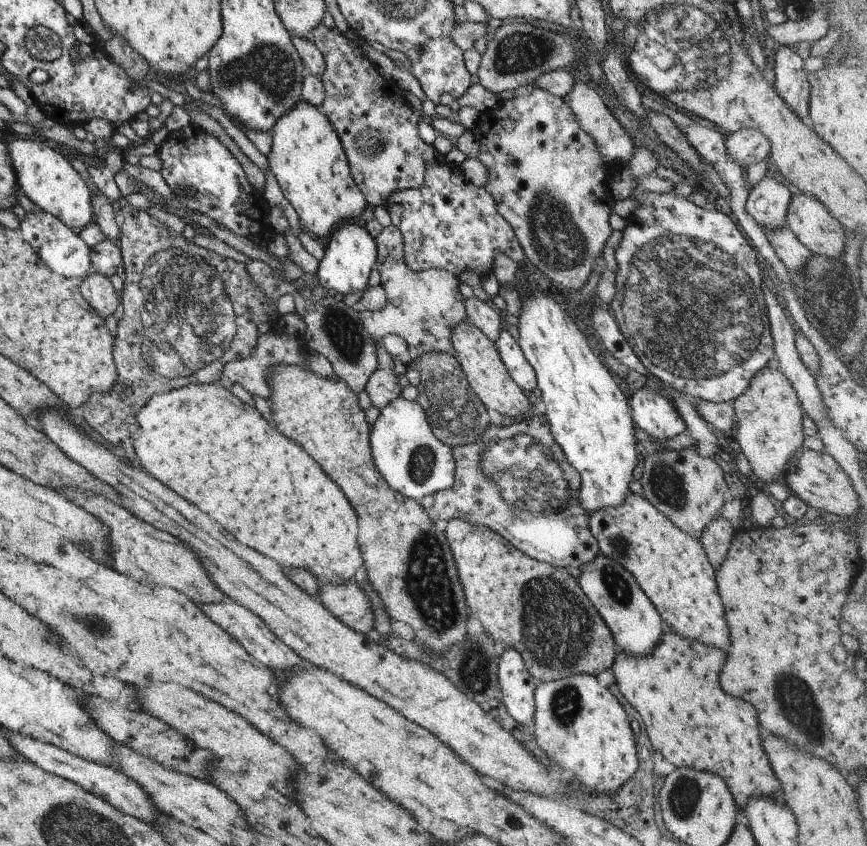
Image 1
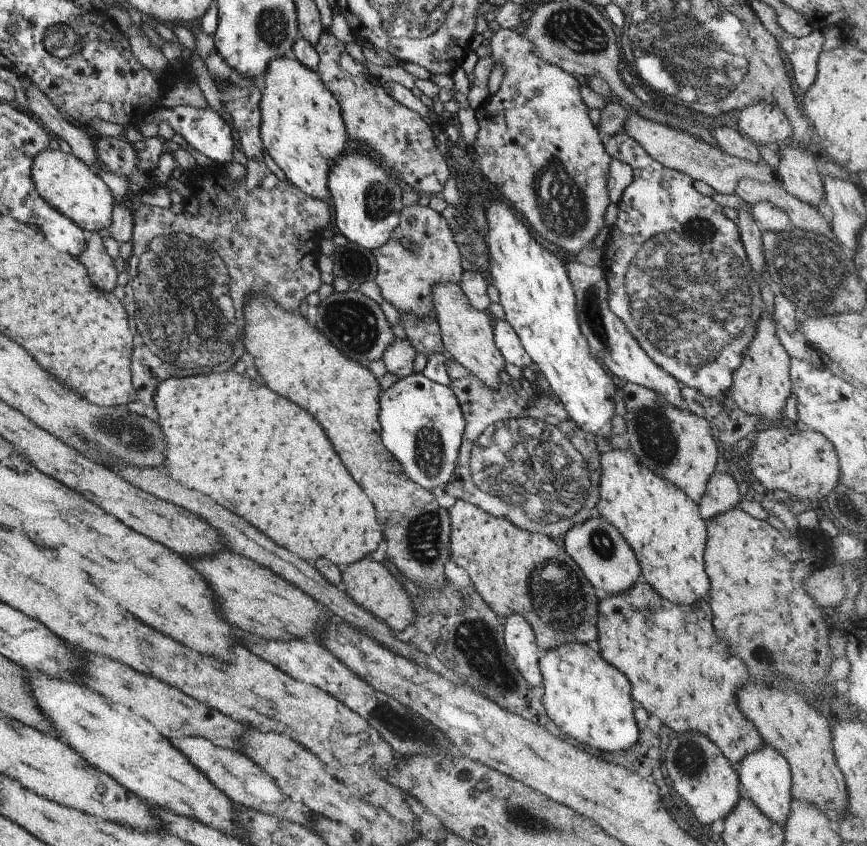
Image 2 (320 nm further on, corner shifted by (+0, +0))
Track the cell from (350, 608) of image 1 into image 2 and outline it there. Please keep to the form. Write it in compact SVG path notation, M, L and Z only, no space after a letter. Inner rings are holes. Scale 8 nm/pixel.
M365 555L355 562L341 568L341 588L347 596L360 607L368 610L371 615L381 619L391 630L403 630L415 620L416 604L405 593L403 586L385 569L380 562L376 562L370 555Z

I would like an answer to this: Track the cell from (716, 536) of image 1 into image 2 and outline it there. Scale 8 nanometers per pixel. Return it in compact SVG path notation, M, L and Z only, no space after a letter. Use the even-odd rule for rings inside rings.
M715 471L709 475L705 490L698 502L698 511L706 522L717 513L737 506L739 491L733 477L727 473Z

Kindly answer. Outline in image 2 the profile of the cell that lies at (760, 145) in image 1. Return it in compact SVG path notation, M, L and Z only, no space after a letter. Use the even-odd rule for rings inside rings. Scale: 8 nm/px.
M761 102L737 112L738 131L758 145L775 148L790 140L792 128L775 103Z

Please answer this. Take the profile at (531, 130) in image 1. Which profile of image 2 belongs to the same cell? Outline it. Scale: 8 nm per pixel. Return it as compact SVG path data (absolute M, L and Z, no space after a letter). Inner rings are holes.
M498 29L487 35L490 55L502 67L502 79L495 94L489 96L474 115L478 130L473 143L479 170L529 228L576 256L585 245L591 245L604 226L605 207L610 203L606 193L606 176L610 156L597 137L597 128L587 117L587 106L581 100L580 86L571 74L545 62L534 53L534 44L513 29Z

